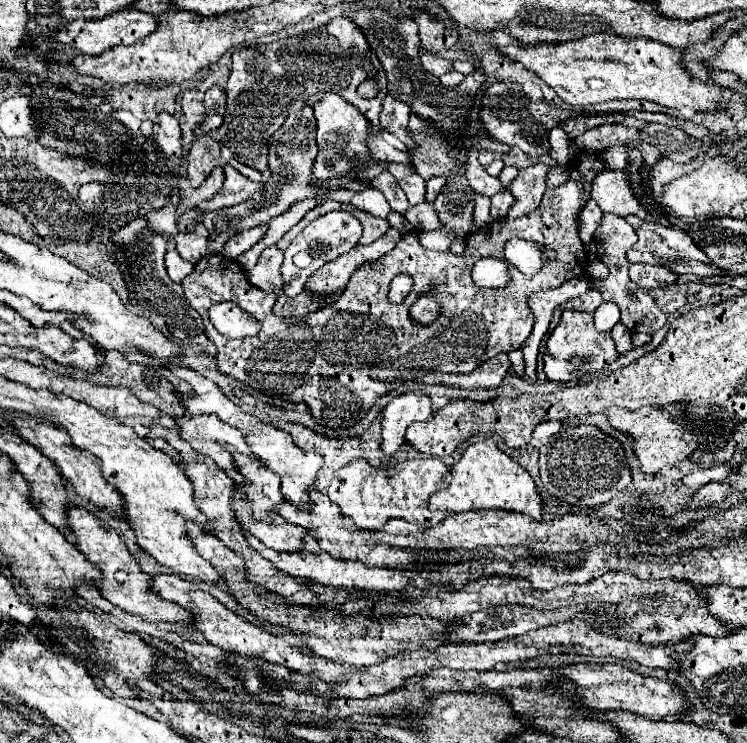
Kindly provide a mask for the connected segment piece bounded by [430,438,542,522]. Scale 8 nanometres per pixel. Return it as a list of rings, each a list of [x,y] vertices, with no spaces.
[[[492,438],[472,444],[462,454],[460,462],[452,466],[452,484],[446,492],[436,492],[430,498],[430,510],[440,510],[444,514],[458,514],[470,510],[490,510],[500,508],[508,512],[528,514],[534,522],[540,522],[540,496],[532,476],[510,456],[498,450]]]

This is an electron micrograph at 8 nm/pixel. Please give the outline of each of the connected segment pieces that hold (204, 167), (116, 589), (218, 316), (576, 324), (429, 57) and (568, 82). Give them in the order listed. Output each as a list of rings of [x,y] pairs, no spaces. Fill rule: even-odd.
[[[208,134],[198,138],[192,144],[192,148],[186,156],[186,162],[188,162],[186,174],[190,178],[192,188],[198,188],[206,180],[206,176],[212,172],[212,168],[222,162],[218,154],[220,154],[220,142]]]
[[[70,504],[66,510],[66,522],[70,532],[74,534],[74,544],[76,548],[98,566],[98,570],[102,572],[102,582],[98,586],[100,594],[112,602],[114,606],[122,608],[124,612],[136,614],[148,622],[178,622],[186,628],[194,628],[192,620],[186,618],[184,608],[178,608],[178,604],[170,604],[168,600],[158,600],[150,590],[148,590],[148,574],[144,574],[138,566],[138,562],[134,560],[134,556],[128,552],[126,544],[122,542],[122,538],[108,528],[100,518],[96,518],[92,512],[88,512],[82,506],[74,506]]]
[[[233,302],[216,304],[208,312],[210,312],[210,322],[226,338],[246,338],[260,331],[259,322]]]
[[[564,310],[558,326],[550,334],[546,342],[544,352],[544,372],[548,380],[554,382],[578,382],[582,374],[594,374],[596,370],[604,368],[606,364],[616,360],[616,346],[610,336],[610,332],[596,332],[592,314],[588,312],[576,312],[576,310]],[[572,340],[572,342],[568,342]]]
[[[424,54],[422,60],[424,60],[424,66],[426,66],[426,72],[430,72],[432,76],[442,76],[442,74],[452,70],[452,62],[450,60],[438,58],[434,54]]]
[[[598,34],[586,36],[586,40],[578,40],[578,44],[536,44],[528,48],[504,46],[500,48],[500,52],[524,64],[530,72],[536,72],[544,80],[544,84],[548,84],[558,96],[562,96],[562,102],[572,106],[634,98],[650,100],[666,108],[690,108],[694,112],[712,114],[726,110],[730,102],[722,98],[722,88],[718,84],[702,82],[690,76],[690,72],[682,66],[680,50],[656,40]]]

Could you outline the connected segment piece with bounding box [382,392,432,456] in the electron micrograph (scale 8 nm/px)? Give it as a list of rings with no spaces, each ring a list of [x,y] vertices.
[[[408,392],[392,398],[382,412],[382,452],[392,456],[404,444],[404,432],[412,422],[432,418],[430,398],[422,392]]]

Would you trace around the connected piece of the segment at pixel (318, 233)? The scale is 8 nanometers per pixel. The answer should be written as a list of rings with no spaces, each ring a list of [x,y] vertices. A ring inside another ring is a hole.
[[[334,210],[328,212],[324,216],[318,216],[314,222],[310,222],[288,246],[288,250],[284,252],[284,262],[282,262],[282,290],[286,296],[294,298],[304,290],[306,280],[324,264],[328,264],[330,260],[336,260],[338,256],[342,256],[344,252],[352,250],[358,244],[358,238],[362,234],[362,224],[356,220],[356,216],[352,216],[346,210]]]

